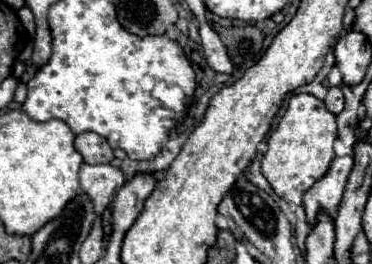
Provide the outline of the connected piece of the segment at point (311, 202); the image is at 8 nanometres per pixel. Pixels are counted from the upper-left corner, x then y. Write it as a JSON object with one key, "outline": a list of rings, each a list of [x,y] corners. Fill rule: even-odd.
{"outline":[[[335,157],[325,177],[303,195],[303,207],[307,213],[307,223],[311,227],[317,225],[317,217],[321,211],[325,211],[329,217],[335,217],[351,169],[353,157]]]}

